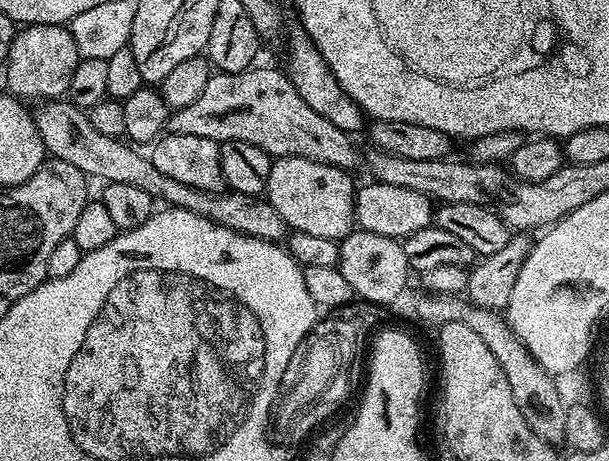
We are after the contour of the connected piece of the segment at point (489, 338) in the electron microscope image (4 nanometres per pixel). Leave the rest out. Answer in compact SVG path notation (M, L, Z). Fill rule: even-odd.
M422 293L418 299L418 315L426 323L463 323L468 325L468 329L472 329L472 333L480 333L480 341L484 341L484 345L492 349L496 361L500 361L504 377L508 377L508 385L512 385L512 397L516 400L520 413L524 413L524 421L528 421L528 425L545 443L565 444L564 417L568 403L567 400L562 400L562 395L554 384L557 383L555 376L545 371L530 356L528 349L514 335L514 330L507 325L505 318L497 310L477 307L462 295L435 297L430 293Z

